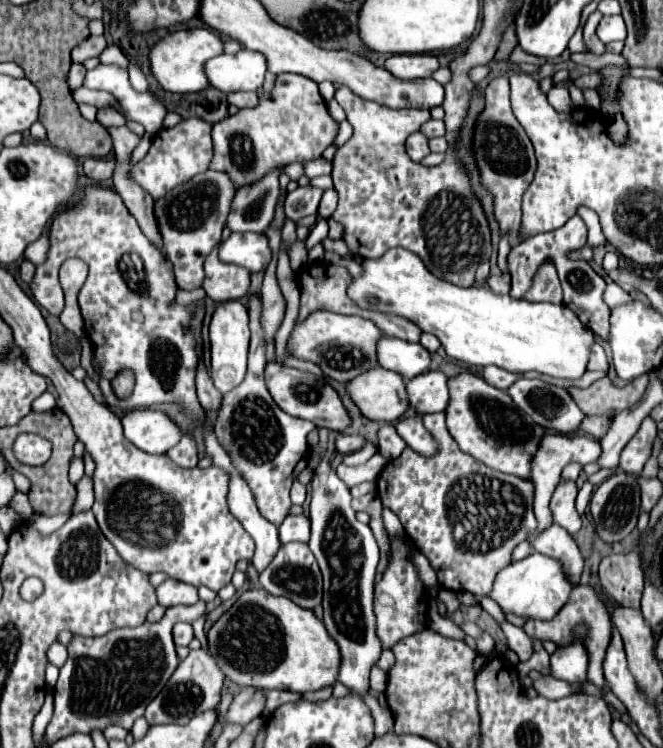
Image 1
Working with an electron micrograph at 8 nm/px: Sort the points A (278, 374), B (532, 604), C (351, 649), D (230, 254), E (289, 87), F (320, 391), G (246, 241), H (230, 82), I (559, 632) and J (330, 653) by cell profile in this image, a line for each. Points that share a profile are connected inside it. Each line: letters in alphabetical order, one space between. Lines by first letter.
A F
B
C
D G
E
H
I
J

